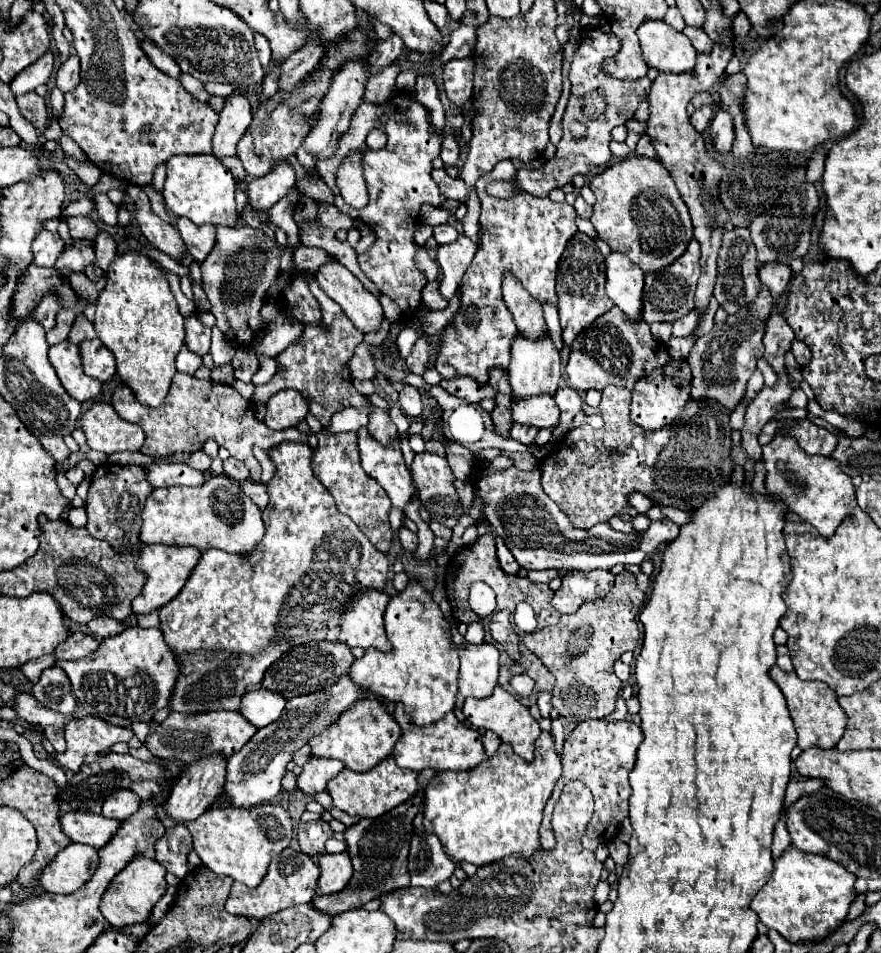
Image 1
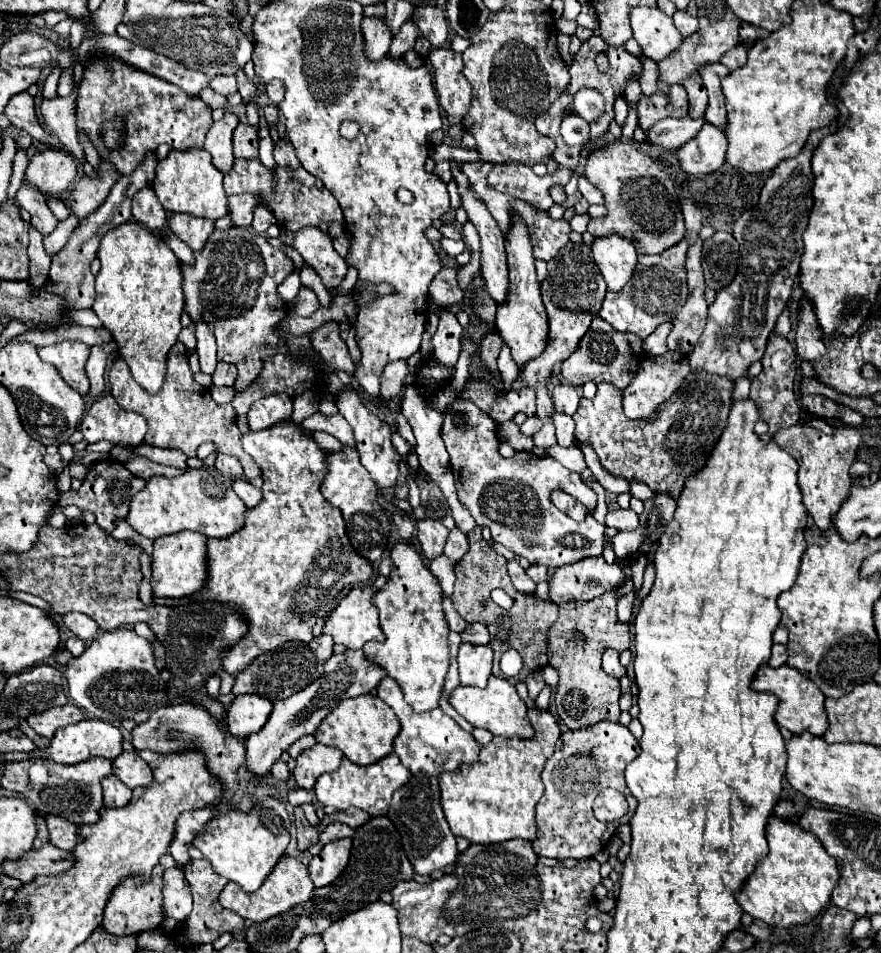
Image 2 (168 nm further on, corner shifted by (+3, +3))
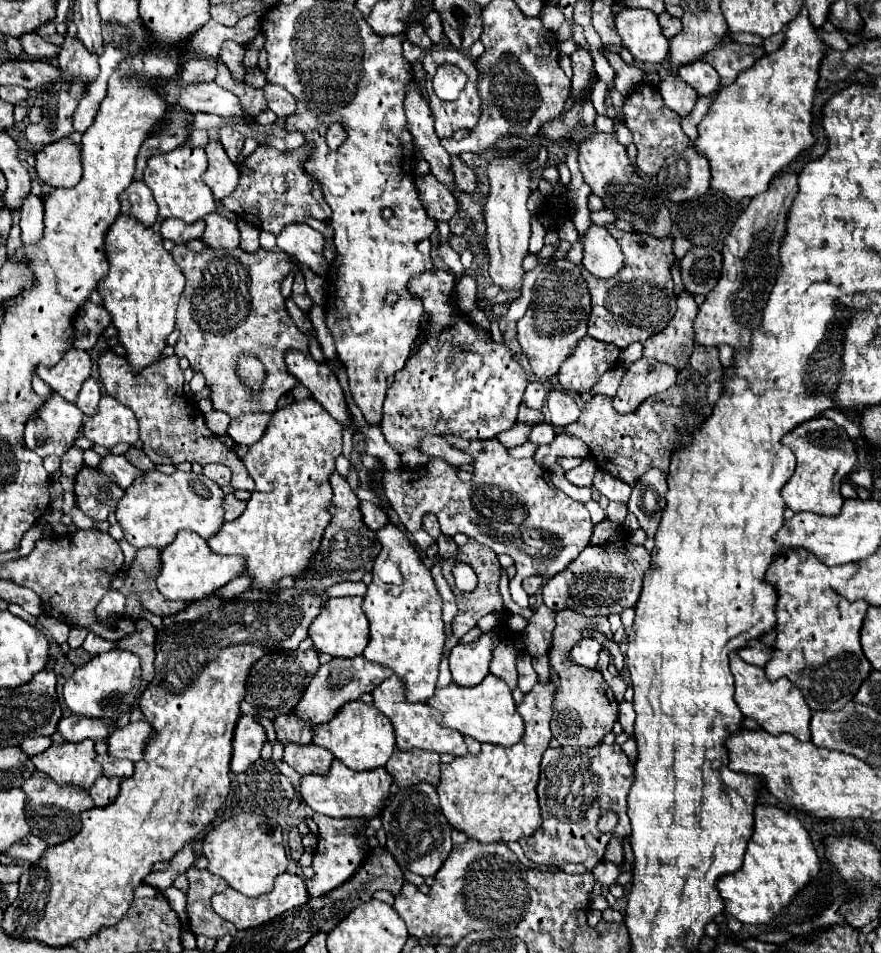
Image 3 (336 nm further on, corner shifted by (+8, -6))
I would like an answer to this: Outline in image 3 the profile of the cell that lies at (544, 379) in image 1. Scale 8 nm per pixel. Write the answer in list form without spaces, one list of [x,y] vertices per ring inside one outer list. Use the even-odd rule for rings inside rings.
[[[517,155],[509,159],[493,159],[487,167],[491,191],[485,205],[485,223],[489,229],[489,237],[485,239],[489,253],[489,275],[501,291],[521,293],[523,289],[523,259],[529,255],[529,237],[531,237],[531,213],[527,209],[527,199],[531,193],[529,187],[529,171],[527,171],[527,155]]]

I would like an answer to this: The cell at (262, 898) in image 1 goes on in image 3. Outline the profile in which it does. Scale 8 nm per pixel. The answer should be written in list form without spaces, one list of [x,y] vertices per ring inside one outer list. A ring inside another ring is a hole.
[[[281,873],[277,879],[275,879],[275,887],[273,891],[261,895],[261,897],[245,897],[241,893],[237,893],[235,889],[227,889],[225,893],[219,893],[219,895],[213,895],[213,909],[217,915],[221,915],[223,919],[235,923],[237,929],[251,929],[251,927],[257,927],[257,925],[263,925],[265,921],[285,913],[287,909],[293,909],[293,907],[299,907],[299,905],[305,905],[309,899],[309,893],[305,889],[305,883],[299,875],[291,875],[291,873]]]

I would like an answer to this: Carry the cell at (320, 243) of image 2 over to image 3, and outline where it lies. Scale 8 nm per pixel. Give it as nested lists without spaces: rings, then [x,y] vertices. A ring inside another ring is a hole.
[[[289,225],[289,229],[277,237],[277,247],[281,251],[285,251],[297,263],[307,265],[315,275],[321,277],[325,277],[329,269],[329,263],[323,257],[323,245],[323,235],[309,225]]]

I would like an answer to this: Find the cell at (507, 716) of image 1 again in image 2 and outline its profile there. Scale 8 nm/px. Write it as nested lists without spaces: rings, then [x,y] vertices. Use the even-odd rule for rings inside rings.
[[[490,676],[486,688],[470,688],[470,686],[456,686],[450,692],[450,704],[454,710],[468,720],[474,728],[484,728],[492,732],[494,736],[504,736],[504,738],[532,738],[534,730],[532,724],[526,716],[526,704],[518,696],[516,688],[506,680],[506,678],[496,678]]]

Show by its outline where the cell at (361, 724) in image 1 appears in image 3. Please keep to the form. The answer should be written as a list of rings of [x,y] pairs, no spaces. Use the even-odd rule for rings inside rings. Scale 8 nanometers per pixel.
[[[351,701],[347,707],[341,707],[341,711],[329,723],[313,729],[313,743],[331,751],[349,769],[367,771],[383,767],[389,761],[391,753],[395,751],[395,731],[391,721],[377,707],[369,707],[363,701]]]

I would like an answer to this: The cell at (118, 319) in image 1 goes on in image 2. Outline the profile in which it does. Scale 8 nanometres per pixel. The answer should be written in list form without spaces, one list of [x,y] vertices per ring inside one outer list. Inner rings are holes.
[[[128,220],[112,228],[102,238],[98,258],[102,262],[102,268],[100,274],[96,276],[96,300],[92,310],[104,322],[104,328],[112,332],[120,348],[120,356],[130,366],[134,380],[142,388],[146,388],[146,392],[158,392],[166,376],[166,356],[170,348],[176,344],[178,332],[182,330],[180,314],[184,310],[184,294],[182,294],[180,260],[160,238],[160,234],[148,230],[144,224],[138,224],[136,220]]]

